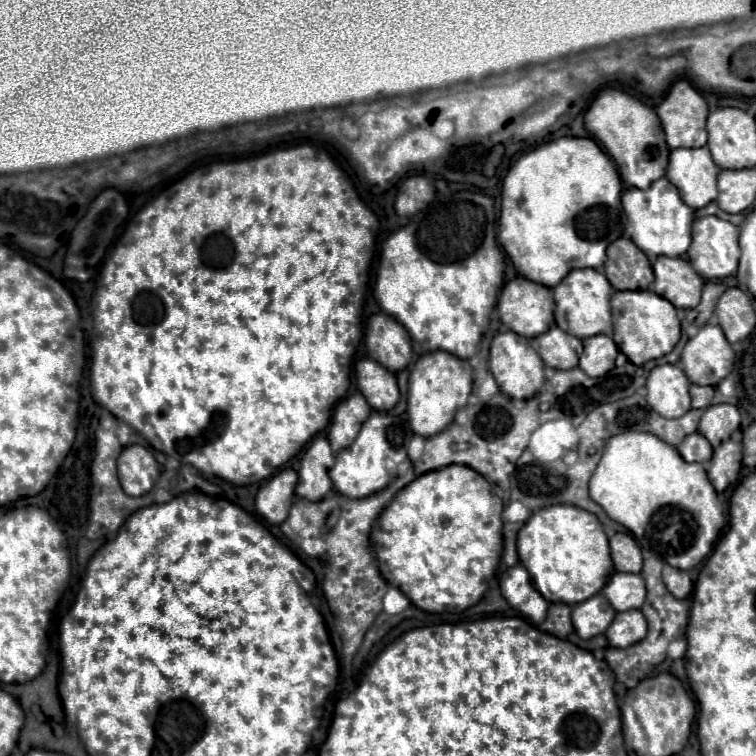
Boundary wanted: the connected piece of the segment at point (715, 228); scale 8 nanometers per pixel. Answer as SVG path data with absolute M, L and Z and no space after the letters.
M717 216L697 218L693 222L693 240L687 250L689 262L695 268L695 272L705 280L721 280L721 278L737 274L737 262L741 256L737 238L739 238L739 228L733 226L731 222L721 220Z

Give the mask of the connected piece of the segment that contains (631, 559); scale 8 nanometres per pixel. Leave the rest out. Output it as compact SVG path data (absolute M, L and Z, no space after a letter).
M615 534L609 540L609 546L611 546L611 558L615 562L615 570L619 570L619 572L633 572L633 574L641 572L643 558L641 558L641 550L635 544L633 536L629 536L629 534Z

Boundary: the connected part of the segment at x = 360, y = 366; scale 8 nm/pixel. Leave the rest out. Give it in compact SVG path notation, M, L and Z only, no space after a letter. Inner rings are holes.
M359 360L355 364L355 378L367 404L377 412L387 412L399 402L399 388L395 374L379 366L375 360Z

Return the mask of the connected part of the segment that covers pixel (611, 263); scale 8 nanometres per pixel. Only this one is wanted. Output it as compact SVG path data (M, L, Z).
M619 238L607 248L605 276L617 290L647 290L653 282L647 256L629 238Z

